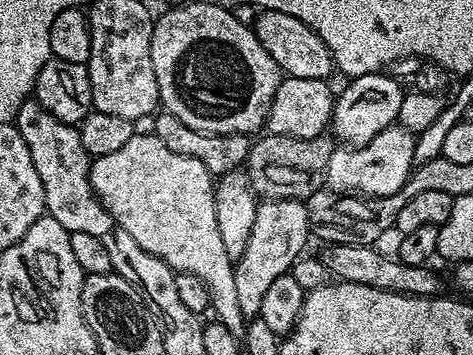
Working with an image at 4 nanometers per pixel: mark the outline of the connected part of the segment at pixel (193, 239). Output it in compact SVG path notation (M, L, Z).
M137 132L130 139L130 143L118 147L118 151L113 151L110 155L102 155L92 161L90 183L92 184L92 189L96 192L97 199L102 203L102 207L106 207L106 211L110 211L110 215L114 215L114 219L120 224L122 231L126 231L126 235L130 235L130 239L135 239L138 242L138 247L142 247L142 251L150 251L150 255L158 255L158 259L162 259L176 273L198 275L198 279L202 279L202 283L206 283L211 312L213 314L216 312L215 320L219 324L225 325L238 339L243 338L246 318L238 307L238 294L234 287L234 258L226 255L226 247L222 243L222 234L218 231L218 218L214 215L214 191L216 186L213 173L206 171L206 167L202 167L202 163L198 163L198 159L178 155L174 151L170 151L170 147L166 147L166 143L159 141L151 132Z

